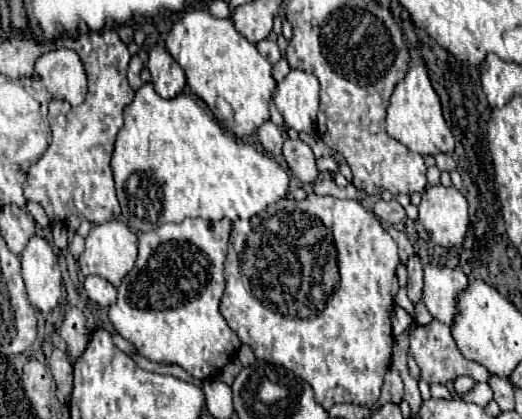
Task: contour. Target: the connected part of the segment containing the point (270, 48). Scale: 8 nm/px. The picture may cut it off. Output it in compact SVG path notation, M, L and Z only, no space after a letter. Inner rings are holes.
M262 39L260 43L256 43L256 47L258 47L258 51L260 51L272 65L282 59L282 53L280 53L276 41L272 41L272 39Z

